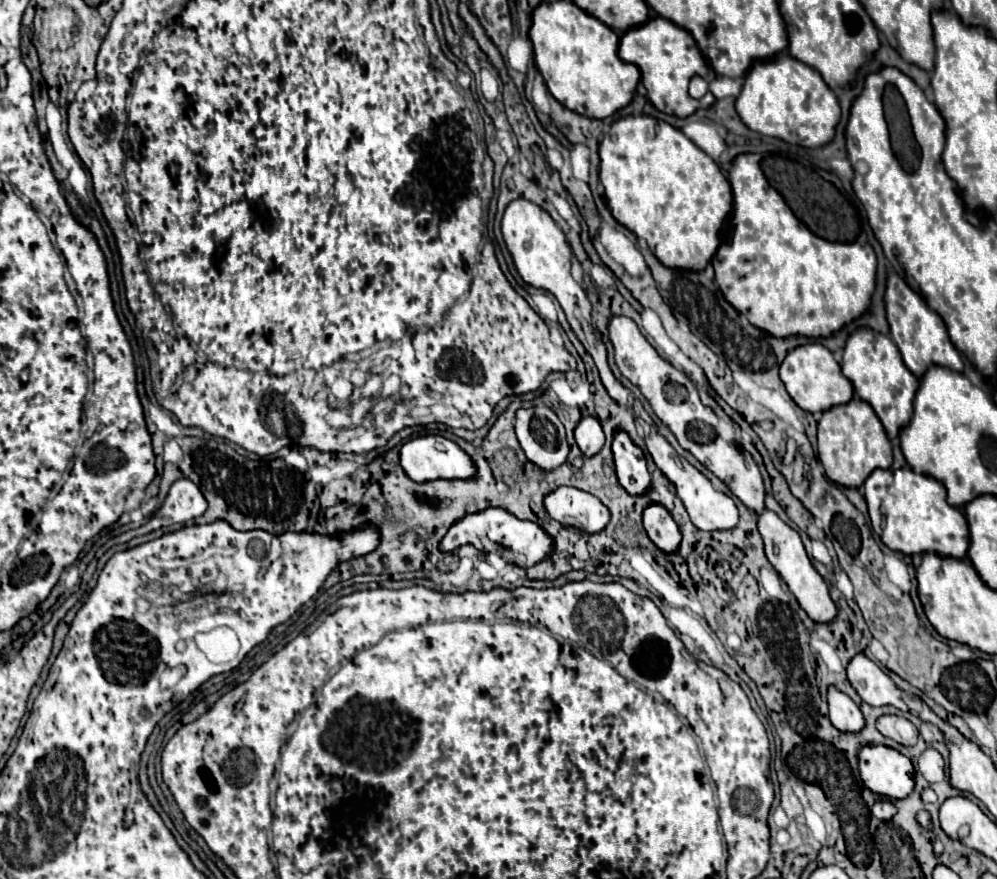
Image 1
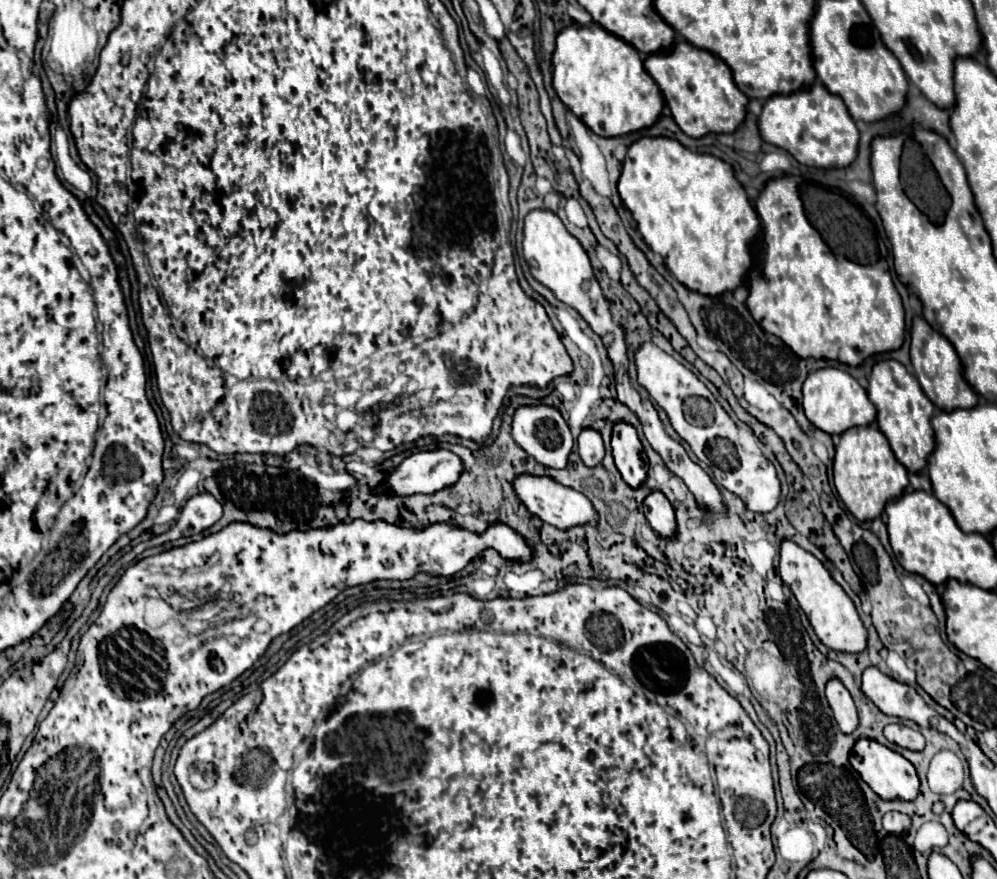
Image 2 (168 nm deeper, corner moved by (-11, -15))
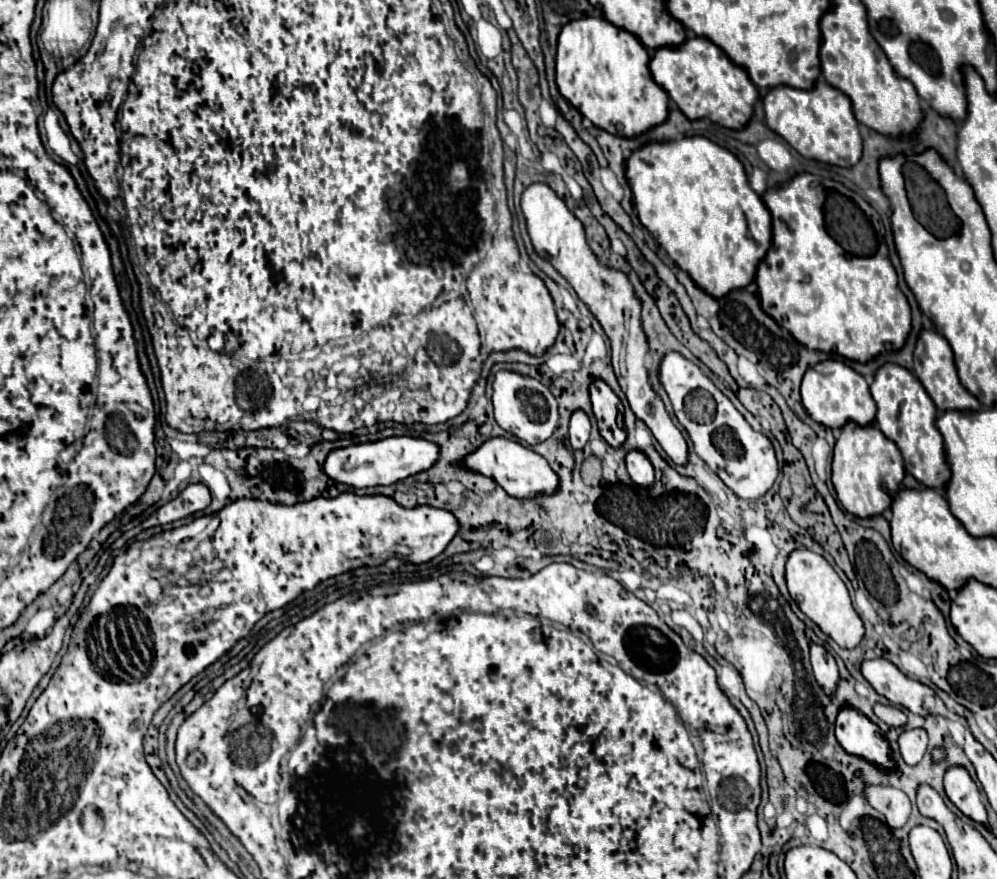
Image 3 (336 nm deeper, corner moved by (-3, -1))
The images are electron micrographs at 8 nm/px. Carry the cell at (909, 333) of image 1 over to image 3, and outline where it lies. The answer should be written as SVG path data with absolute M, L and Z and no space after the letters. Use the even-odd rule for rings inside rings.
M925 328L919 332L913 360L915 360L913 372L917 374L919 382L923 384L923 388L927 390L927 394L931 396L931 400L935 402L935 406L941 412L943 410L979 410L981 408L981 402L967 388L963 388L963 384L959 382L953 354L951 354L951 346L947 346L947 340L939 332L925 330Z

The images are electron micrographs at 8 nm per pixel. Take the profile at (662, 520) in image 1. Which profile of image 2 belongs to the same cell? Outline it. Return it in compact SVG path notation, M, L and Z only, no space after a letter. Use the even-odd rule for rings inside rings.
M659 490L651 492L643 500L643 508L645 508L645 516L647 516L651 528L659 536L671 538L675 534L675 512L663 492L659 492Z

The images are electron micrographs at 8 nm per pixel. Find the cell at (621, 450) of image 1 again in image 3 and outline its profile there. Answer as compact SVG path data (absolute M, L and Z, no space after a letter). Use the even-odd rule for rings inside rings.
M595 380L589 390L591 390L591 404L593 404L599 434L605 438L605 442L611 448L623 446L623 442L627 440L627 434L621 426L617 426L617 416L623 414L621 400L603 380Z

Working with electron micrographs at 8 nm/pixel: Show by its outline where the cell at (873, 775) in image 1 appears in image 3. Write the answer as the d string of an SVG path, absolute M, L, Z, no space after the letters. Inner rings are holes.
M841 708L837 716L835 736L845 752L867 760L887 774L893 774L897 770L885 734L869 718L855 712L853 708Z

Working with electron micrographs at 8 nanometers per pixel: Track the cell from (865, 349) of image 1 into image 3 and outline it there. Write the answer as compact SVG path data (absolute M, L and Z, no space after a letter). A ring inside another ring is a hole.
M887 362L881 368L877 368L873 384L871 384L871 394L877 404L875 424L889 440L893 440L899 446L905 460L905 470L929 488L945 486L945 482L949 480L949 466L945 462L943 438L939 430L935 430L937 408L931 402L925 388L921 386L921 382L907 368ZM903 408L907 408L909 412L909 420L905 422L901 422Z

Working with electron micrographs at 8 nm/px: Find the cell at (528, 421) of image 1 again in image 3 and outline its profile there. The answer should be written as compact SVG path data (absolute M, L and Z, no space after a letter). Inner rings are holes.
M497 372L493 382L493 406L497 424L505 432L517 436L519 440L525 440L531 446L545 442L557 428L557 400L549 392L549 388L543 386L539 380L523 378L513 372Z

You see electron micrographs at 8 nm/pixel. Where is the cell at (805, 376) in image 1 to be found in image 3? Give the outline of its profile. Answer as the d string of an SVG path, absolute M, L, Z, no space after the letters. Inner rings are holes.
M823 360L807 368L801 382L801 402L815 422L829 428L841 428L849 420L859 426L869 426L875 420L875 400L865 378L839 360Z

